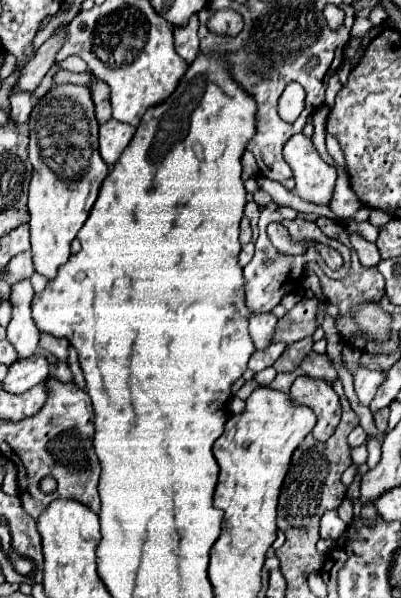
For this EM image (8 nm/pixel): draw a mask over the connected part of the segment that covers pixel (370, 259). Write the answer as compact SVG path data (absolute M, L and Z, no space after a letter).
M351 232L349 234L349 240L351 240L351 246L357 250L359 254L359 260L363 266L377 266L377 262L381 260L379 258L379 250L375 244L367 242L365 238L361 238L357 232Z

